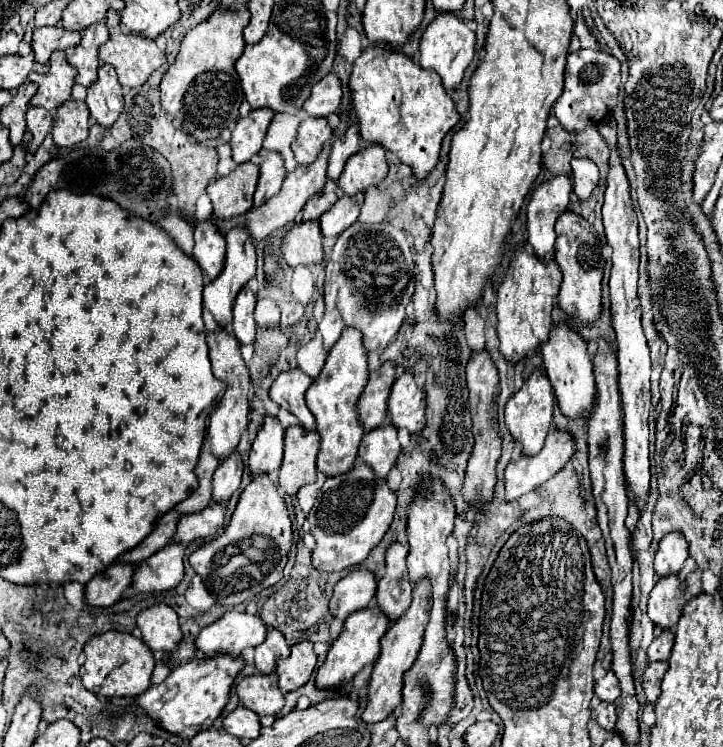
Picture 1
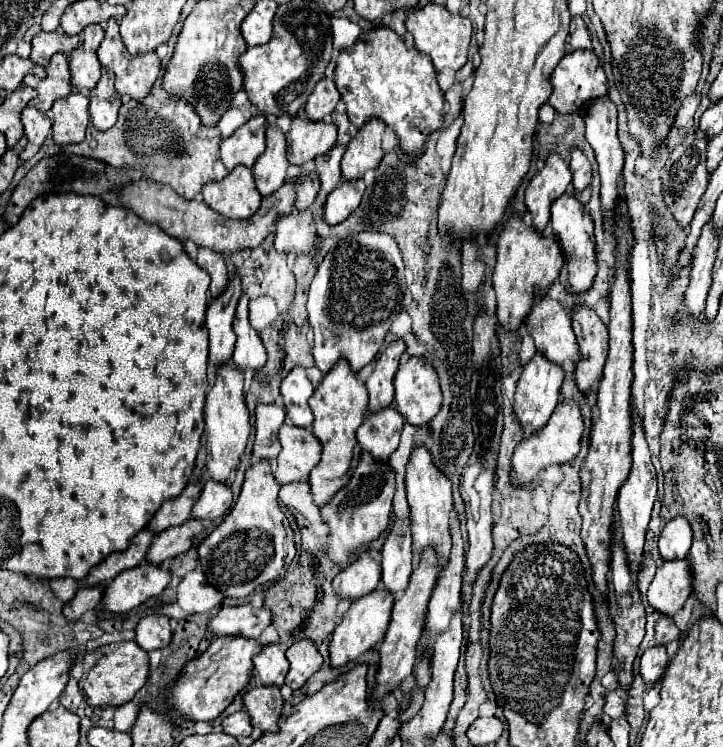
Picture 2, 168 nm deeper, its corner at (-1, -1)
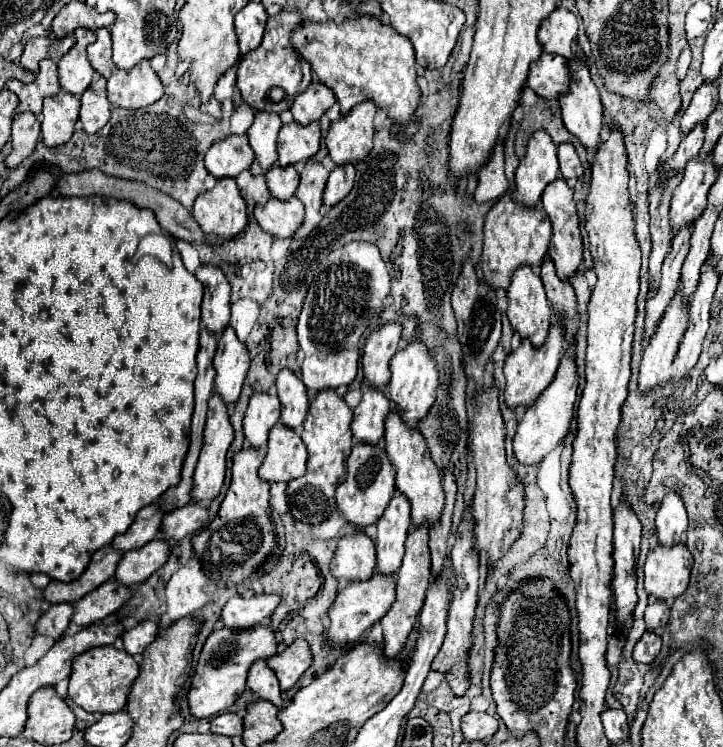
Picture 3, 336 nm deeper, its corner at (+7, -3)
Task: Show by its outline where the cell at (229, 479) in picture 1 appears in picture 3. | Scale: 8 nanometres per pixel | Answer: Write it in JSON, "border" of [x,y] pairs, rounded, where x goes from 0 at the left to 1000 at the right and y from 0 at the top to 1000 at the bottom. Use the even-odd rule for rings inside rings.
{"border":[[[263,672],[252,680],[243,680],[230,688],[230,696],[224,696],[227,718],[238,726],[252,723],[260,715],[271,715],[290,699],[290,683],[277,677],[274,672]]]}

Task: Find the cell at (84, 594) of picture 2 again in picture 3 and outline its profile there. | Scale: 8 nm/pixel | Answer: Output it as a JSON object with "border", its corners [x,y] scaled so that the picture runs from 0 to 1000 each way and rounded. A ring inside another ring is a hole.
{"border":[[[72,809],[58,827],[50,835],[50,849],[64,849],[72,854],[86,854],[86,849],[91,846],[94,835],[100,833],[100,822],[102,822],[102,811],[100,809]]]}

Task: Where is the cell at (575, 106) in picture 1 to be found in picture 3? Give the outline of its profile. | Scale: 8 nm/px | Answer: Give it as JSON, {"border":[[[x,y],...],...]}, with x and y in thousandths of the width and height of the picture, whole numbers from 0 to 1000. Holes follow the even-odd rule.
{"border":[[[750,72],[739,88],[733,88],[730,115],[755,134],[772,134],[788,120],[791,96],[786,91],[786,78],[772,72]]]}

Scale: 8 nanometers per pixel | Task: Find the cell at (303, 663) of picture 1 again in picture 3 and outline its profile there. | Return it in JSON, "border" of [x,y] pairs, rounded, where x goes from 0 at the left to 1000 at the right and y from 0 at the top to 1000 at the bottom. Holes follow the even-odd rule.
{"border":[[[412,854],[393,873],[373,878],[368,886],[382,900],[387,910],[387,924],[396,926],[432,892],[432,873],[426,867],[426,859]]]}

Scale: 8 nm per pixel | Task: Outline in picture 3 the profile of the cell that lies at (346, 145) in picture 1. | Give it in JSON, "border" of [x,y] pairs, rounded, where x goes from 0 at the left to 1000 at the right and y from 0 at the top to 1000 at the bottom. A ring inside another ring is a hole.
{"border":[[[426,214],[418,233],[415,233],[415,249],[409,257],[409,265],[423,276],[423,289],[418,303],[412,305],[407,319],[418,319],[426,316],[445,295],[445,257],[454,241],[454,228],[448,225],[445,217],[434,217]]]}

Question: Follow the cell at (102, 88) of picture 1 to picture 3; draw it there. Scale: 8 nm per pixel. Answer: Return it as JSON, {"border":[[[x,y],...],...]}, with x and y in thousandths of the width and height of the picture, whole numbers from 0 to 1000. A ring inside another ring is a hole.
{"border":[[[130,107],[113,126],[111,163],[119,179],[133,179],[152,161],[152,137],[147,131],[147,107]]]}

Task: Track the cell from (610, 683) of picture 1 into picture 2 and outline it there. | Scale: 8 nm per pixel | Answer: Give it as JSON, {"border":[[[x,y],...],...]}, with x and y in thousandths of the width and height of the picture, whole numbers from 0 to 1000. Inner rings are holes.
{"border":[[[841,926],[838,942],[835,942],[835,956],[841,956],[844,961],[866,959],[866,940],[858,926]]]}

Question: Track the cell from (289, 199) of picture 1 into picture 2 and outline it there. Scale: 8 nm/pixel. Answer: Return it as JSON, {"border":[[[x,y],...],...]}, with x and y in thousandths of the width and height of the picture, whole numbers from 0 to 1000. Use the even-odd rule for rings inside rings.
{"border":[[[202,238],[174,246],[163,257],[163,265],[172,276],[177,276],[183,284],[188,284],[202,297],[216,297],[230,313],[235,313],[246,321],[266,321],[271,329],[290,332],[290,335],[304,337],[304,340],[318,340],[318,337],[329,337],[337,332],[357,329],[368,319],[368,313],[376,311],[382,292],[387,286],[398,286],[407,276],[407,260],[409,260],[407,249],[409,249],[407,244],[396,246],[396,249],[385,252],[379,260],[362,265],[360,281],[351,289],[346,289],[343,295],[307,292],[304,286],[290,281],[282,270],[257,268],[257,265],[246,262],[235,249],[216,246],[216,244],[207,244]]]}

